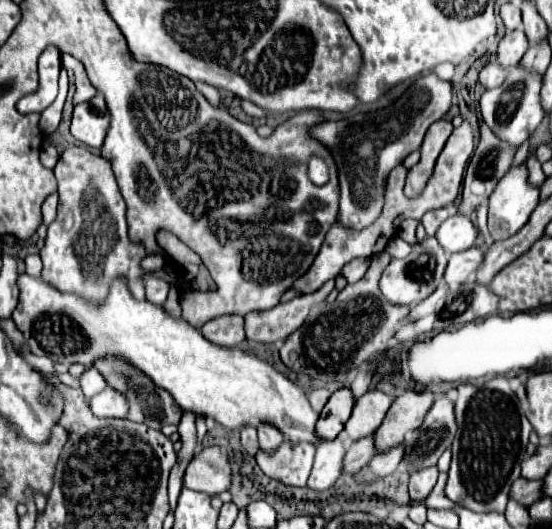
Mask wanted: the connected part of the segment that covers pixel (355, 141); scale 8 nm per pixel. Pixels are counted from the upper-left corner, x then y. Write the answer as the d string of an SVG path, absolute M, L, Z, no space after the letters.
M428 73L424 77L418 77L402 95L400 99L396 99L390 107L380 109L380 111L372 111L372 113L348 113L336 121L326 121L320 125L314 125L310 129L310 137L318 139L322 145L328 147L328 151L332 153L336 167L338 167L338 179L340 179L340 221L346 227L352 229L364 229L366 225L370 225L382 211L384 205L384 185L386 185L386 177L388 173L400 165L404 161L406 155L410 155L412 151L416 151L422 145L424 133L426 129L442 119L448 109L452 105L452 91L450 91L450 83L442 81L436 73Z

